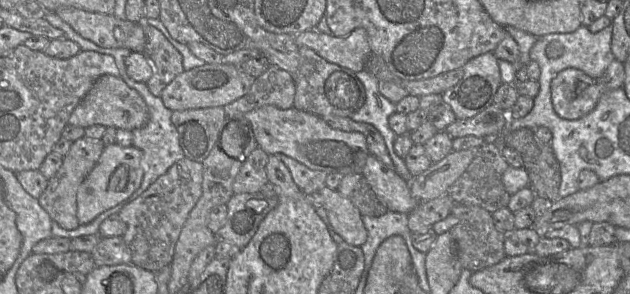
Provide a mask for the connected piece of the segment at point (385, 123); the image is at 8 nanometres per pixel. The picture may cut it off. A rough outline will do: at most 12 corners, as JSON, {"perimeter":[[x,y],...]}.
{"perimeter":[[364,69],[365,104],[352,119],[373,124],[392,156],[397,134],[389,125],[396,104],[381,94],[379,80]]}

